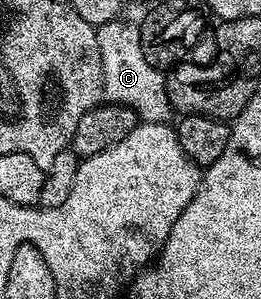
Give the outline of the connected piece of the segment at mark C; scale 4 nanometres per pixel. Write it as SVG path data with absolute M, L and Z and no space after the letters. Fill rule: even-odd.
M120 17L102 23L95 28L97 33L97 49L101 49L101 65L103 66L103 94L106 102L119 103L123 107L133 109L144 123L171 123L173 108L169 101L169 79L158 67L145 61L145 49L141 49L141 33L139 23L126 23Z

